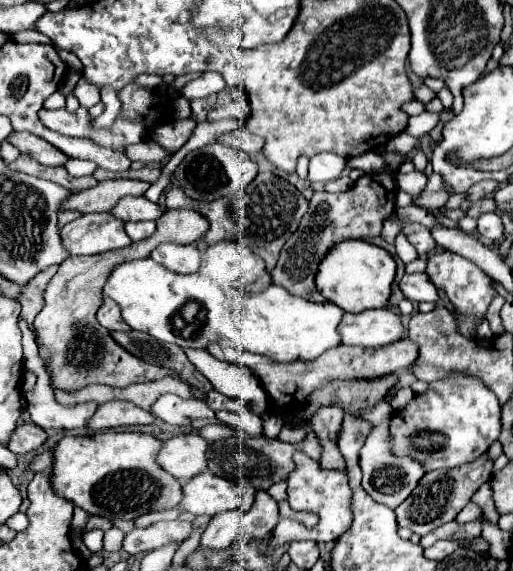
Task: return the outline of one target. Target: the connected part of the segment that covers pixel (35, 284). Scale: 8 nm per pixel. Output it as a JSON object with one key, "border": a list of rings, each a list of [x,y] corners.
{"border":[[[50,266],[42,272],[38,272],[28,284],[24,284],[24,294],[20,296],[20,304],[22,304],[22,316],[24,320],[32,326],[34,316],[40,312],[42,308],[42,290],[46,288],[48,280],[52,278],[52,274],[58,270],[58,266]]]}

